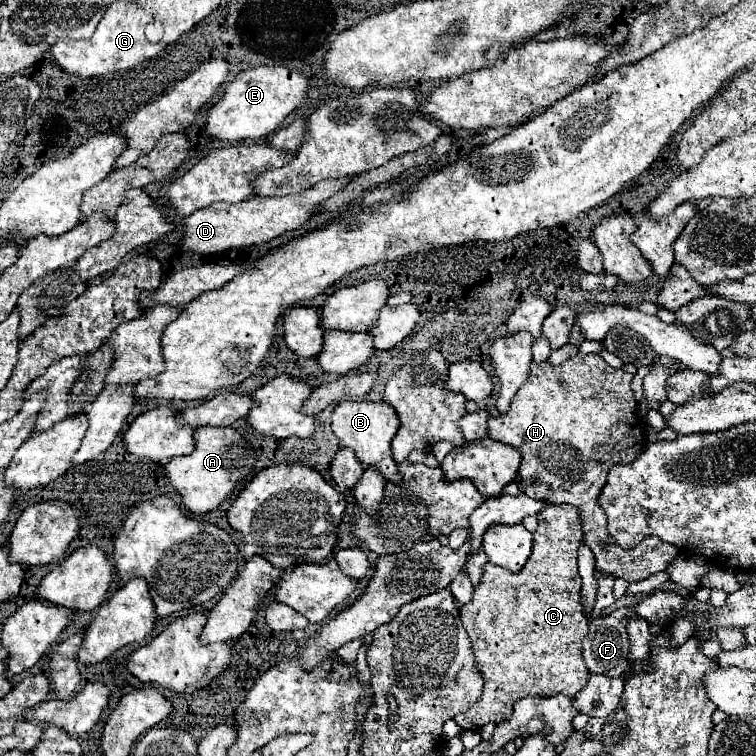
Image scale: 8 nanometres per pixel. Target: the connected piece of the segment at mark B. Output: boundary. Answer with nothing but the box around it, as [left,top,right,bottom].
[332,401,402,483]

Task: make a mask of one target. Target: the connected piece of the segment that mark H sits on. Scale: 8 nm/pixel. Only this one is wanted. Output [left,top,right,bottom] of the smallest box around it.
[488,353,678,581]

